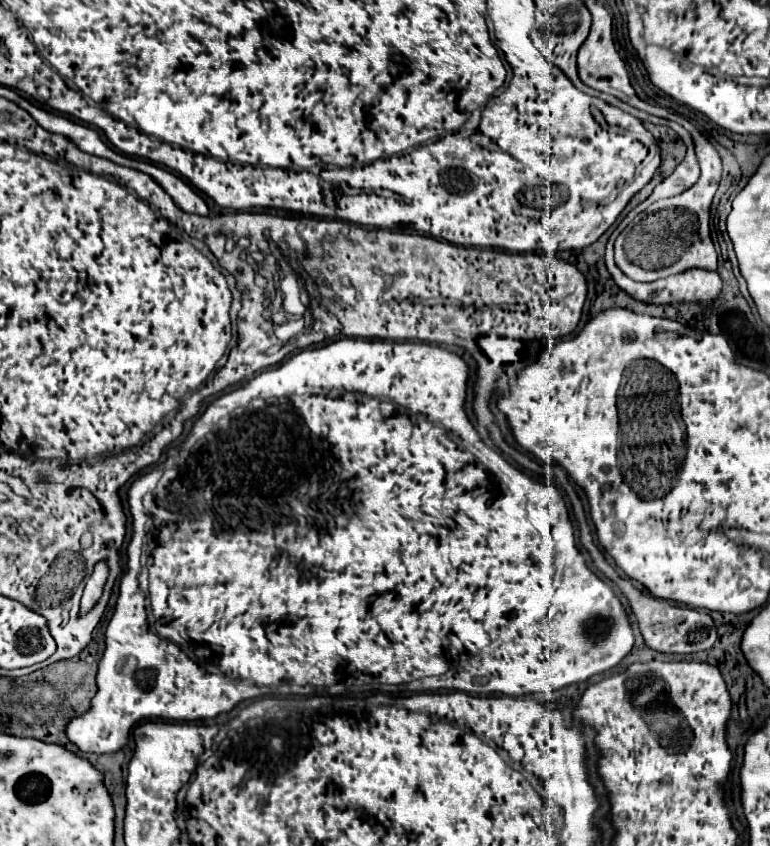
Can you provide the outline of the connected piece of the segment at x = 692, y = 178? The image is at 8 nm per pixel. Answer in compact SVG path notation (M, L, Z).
M665 121L667 125L671 125L671 128L683 139L683 143L687 145L687 155L685 159L675 167L675 171L665 177L655 189L653 193L649 195L649 205L659 201L659 199L665 199L665 197L673 197L673 195L679 195L683 193L685 189L689 189L697 179L699 179L699 163L695 159L695 151L693 151L693 141L691 141L691 135L677 123L669 123Z

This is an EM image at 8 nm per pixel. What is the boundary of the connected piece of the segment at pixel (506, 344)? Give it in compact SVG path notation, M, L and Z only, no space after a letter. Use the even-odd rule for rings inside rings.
M493 335L477 337L479 349L495 363L515 363L517 361L517 343L521 343L521 341L493 337Z

